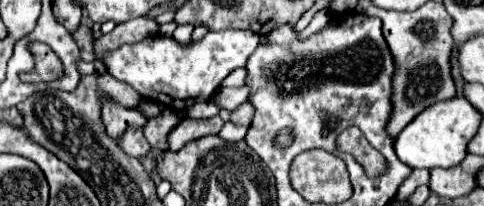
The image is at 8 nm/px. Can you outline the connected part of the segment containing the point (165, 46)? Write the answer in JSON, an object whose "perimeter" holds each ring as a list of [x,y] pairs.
{"perimeter":[[[222,29],[222,31],[208,31],[200,41],[188,43],[186,47],[178,45],[172,37],[148,37],[140,43],[134,45],[124,45],[124,49],[116,49],[104,56],[103,64],[111,75],[114,75],[118,81],[126,81],[128,85],[136,87],[140,95],[168,95],[178,101],[190,101],[190,103],[200,103],[200,101],[210,101],[220,87],[222,79],[238,69],[244,67],[252,51],[258,47],[260,35],[248,31],[248,29]]]}

